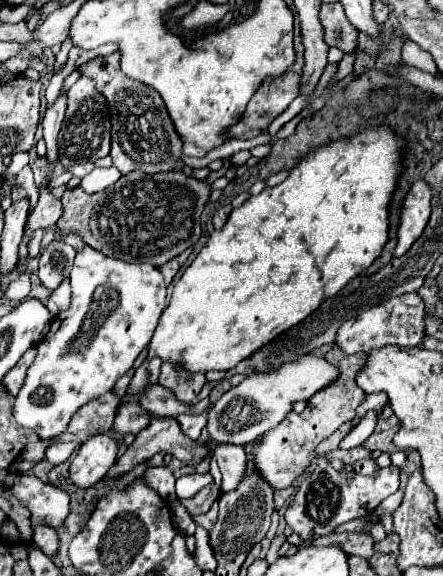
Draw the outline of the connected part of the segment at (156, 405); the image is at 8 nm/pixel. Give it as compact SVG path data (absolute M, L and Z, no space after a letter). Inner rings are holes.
M158 384L148 388L146 394L140 398L140 406L144 408L144 412L148 412L150 418L166 418L166 416L176 418L178 414L184 414L184 412L199 414L209 405L209 398L205 398L193 406L186 406L186 404L178 402L170 390L160 388Z

